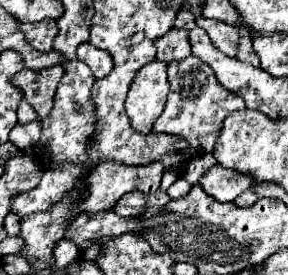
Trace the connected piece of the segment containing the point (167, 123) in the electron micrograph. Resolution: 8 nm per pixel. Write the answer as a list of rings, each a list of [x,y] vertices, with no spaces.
[[[188,56],[186,60],[170,62],[168,64],[168,80],[170,80],[170,94],[164,112],[154,122],[152,132],[156,134],[174,134],[182,140],[186,140],[196,150],[214,150],[214,142],[218,140],[218,130],[222,128],[222,122],[226,114],[244,108],[244,100],[226,90],[214,76],[212,68],[202,62],[196,56]]]

